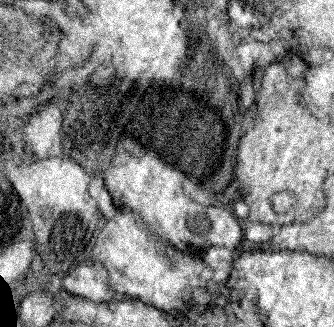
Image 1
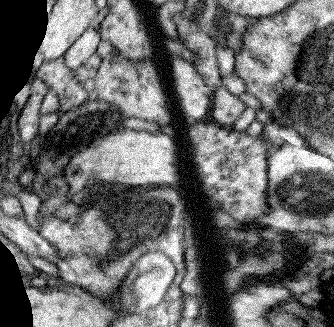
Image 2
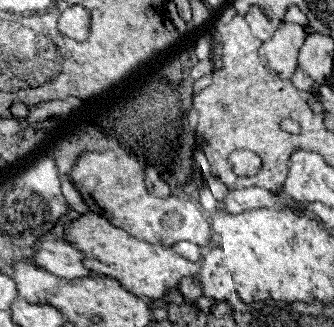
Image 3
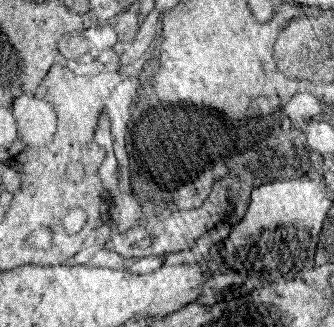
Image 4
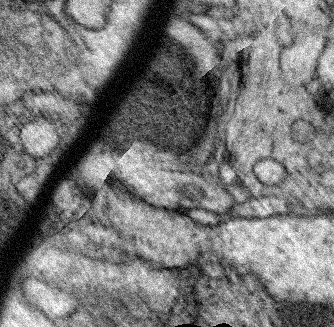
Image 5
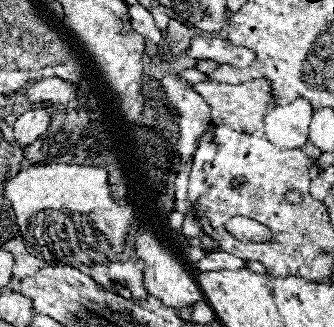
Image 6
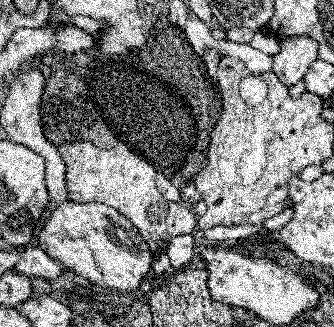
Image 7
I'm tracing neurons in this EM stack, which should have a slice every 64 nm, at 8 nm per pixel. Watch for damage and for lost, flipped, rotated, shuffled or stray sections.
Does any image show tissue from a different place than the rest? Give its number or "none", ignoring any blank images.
2

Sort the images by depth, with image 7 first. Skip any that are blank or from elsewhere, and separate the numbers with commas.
7, 1, 3, 5, 6, 4

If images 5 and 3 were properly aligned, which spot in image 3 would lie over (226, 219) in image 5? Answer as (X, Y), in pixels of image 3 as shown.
(205, 252)

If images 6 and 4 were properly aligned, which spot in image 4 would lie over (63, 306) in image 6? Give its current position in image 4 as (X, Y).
(285, 318)

